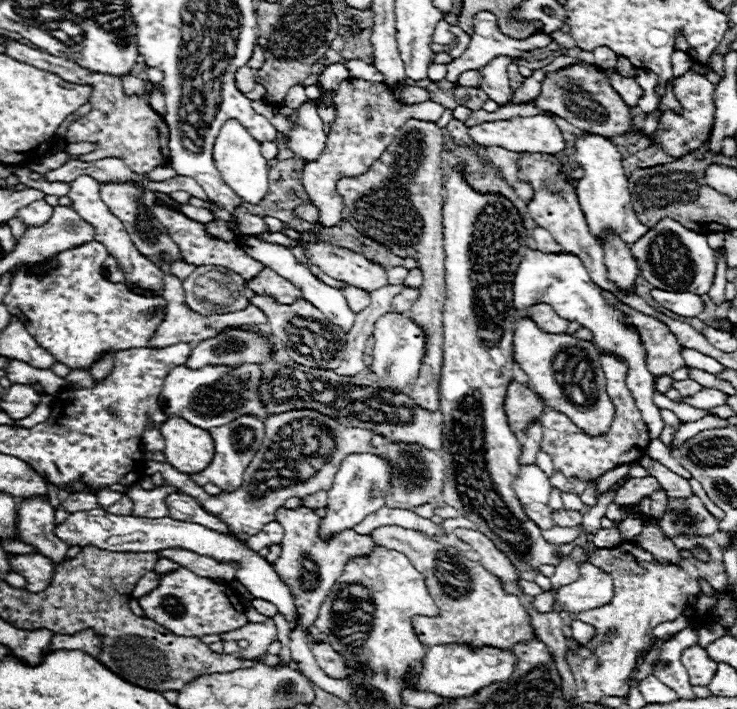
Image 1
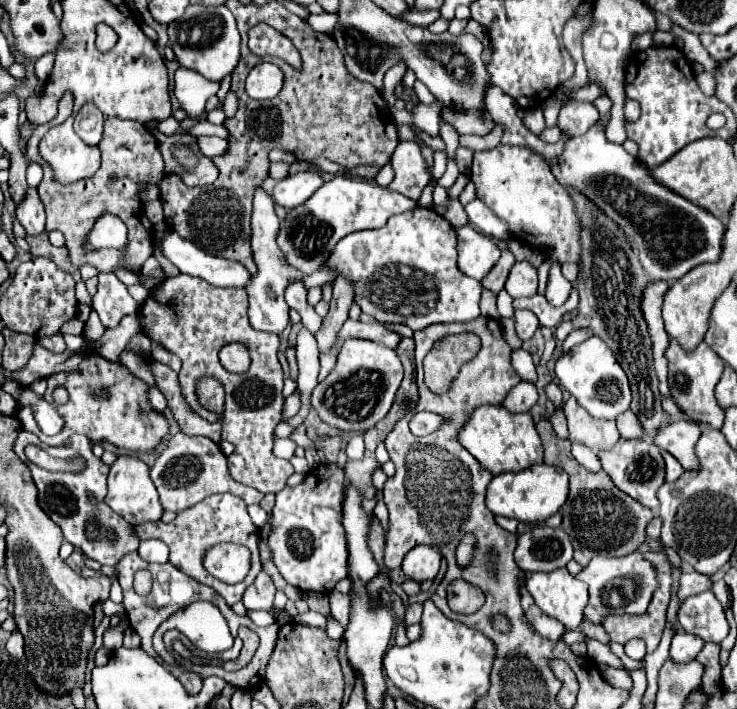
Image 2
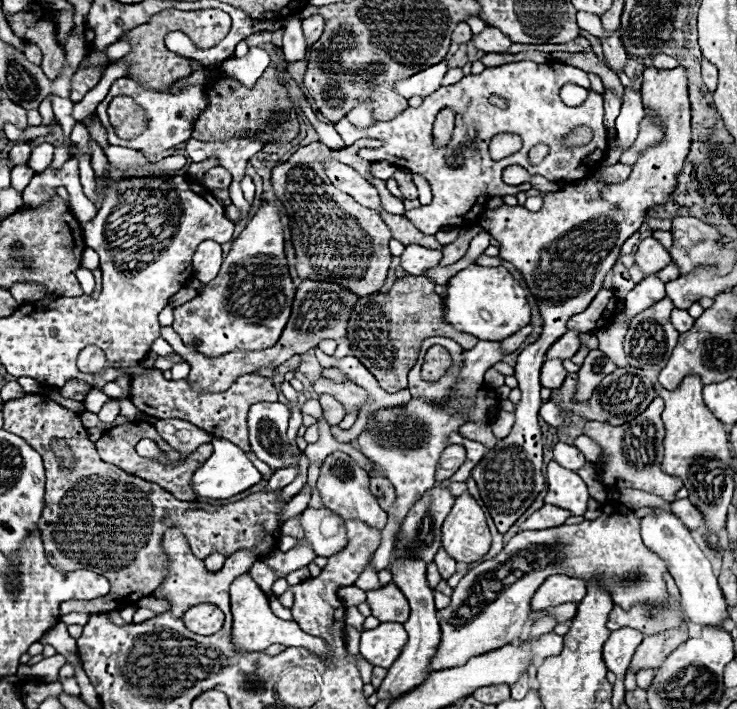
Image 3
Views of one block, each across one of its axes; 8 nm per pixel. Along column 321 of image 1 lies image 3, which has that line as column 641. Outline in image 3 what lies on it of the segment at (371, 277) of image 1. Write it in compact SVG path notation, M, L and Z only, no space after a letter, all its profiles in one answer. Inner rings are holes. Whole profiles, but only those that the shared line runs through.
M644 238L640 244L638 244L638 250L636 250L636 264L642 268L644 274L652 274L652 272L658 272L662 270L664 266L668 266L670 262L670 254L668 250L656 240L656 238Z

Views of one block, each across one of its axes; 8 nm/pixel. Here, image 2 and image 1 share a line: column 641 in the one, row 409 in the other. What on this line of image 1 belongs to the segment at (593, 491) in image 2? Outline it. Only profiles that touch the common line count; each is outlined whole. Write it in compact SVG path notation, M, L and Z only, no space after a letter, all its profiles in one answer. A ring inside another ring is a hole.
M516 380L508 384L508 394L504 400L508 426L514 434L526 430L534 420L544 414L544 402L540 400L540 396Z

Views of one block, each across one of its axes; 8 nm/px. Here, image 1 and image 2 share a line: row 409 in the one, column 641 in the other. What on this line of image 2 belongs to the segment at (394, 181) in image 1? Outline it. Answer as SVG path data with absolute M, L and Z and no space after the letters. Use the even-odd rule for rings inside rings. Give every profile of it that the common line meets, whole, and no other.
M632 410L620 414L616 418L616 424L618 424L618 432L622 438L644 438L644 428Z

